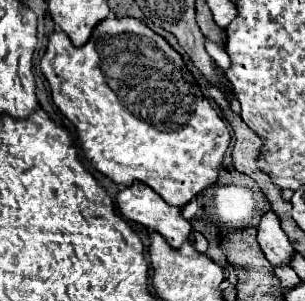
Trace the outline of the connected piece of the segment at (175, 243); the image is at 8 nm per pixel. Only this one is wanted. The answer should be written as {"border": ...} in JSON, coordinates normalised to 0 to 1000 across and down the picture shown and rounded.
{"border":[[[436,605],[436,618],[397,631],[384,684],[410,724],[541,784],[561,824],[587,824],[620,797],[626,744],[593,718],[593,698],[554,684],[482,611]]]}

